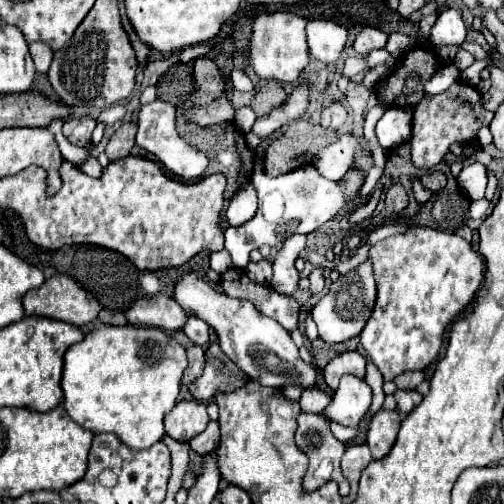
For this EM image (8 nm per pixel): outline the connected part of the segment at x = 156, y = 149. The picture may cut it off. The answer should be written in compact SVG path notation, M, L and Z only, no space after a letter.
M154 100L146 106L140 108L140 114L138 114L138 134L136 134L136 144L144 150L148 150L150 154L154 154L170 172L174 172L176 176L182 176L186 180L198 180L206 166L208 166L208 160L202 152L194 150L192 146L188 146L176 132L176 120L174 120L174 106L164 102L164 100Z

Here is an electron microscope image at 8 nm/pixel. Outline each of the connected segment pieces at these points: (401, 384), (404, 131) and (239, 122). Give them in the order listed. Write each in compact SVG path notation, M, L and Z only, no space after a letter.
M404 372L394 378L394 384L400 390L414 390L424 380L424 372Z
M401 108L387 109L376 124L376 138L382 148L398 148L412 138L412 114Z
M244 106L244 108L240 108L238 112L236 112L236 118L234 118L234 122L236 122L236 126L242 130L242 132L250 132L250 128L254 126L254 122L256 122L256 114L254 114L254 110L250 108L250 106Z

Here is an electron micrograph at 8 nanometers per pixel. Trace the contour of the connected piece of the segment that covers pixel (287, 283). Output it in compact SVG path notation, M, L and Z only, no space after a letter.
M294 234L274 254L274 260L272 260L272 268L274 268L272 286L274 286L276 292L288 294L288 296L292 296L296 292L296 284L298 284L296 260L298 260L298 256L304 248L306 248L306 236Z

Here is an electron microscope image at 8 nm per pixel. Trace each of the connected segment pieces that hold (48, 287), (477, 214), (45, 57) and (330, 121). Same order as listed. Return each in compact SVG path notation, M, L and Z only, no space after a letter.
M56 274L50 280L46 280L40 288L30 290L24 296L22 304L24 304L26 316L46 316L46 318L62 320L62 322L68 322L68 324L74 324L74 326L84 326L84 324L96 320L98 312L100 312L98 300L66 274Z
M486 198L476 200L476 202L472 202L472 206L470 206L470 216L472 216L472 218L482 218L482 216L486 216L488 208L490 208L490 200L486 200Z
M36 42L36 44L30 44L30 54L34 58L34 64L36 64L36 70L38 72L46 72L50 68L50 62L52 62L52 50L48 46L44 46L42 42Z
M336 102L336 104L330 104L330 106L324 108L324 112L322 112L322 122L320 122L320 124L322 124L324 128L338 130L338 128L346 122L346 116L348 116L346 108L344 108L340 102Z

